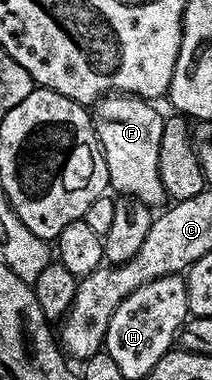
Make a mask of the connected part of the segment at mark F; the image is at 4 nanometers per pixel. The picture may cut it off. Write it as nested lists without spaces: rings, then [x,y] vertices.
[[[110,94],[92,105],[93,129],[101,143],[101,153],[107,162],[109,188],[123,196],[133,196],[139,202],[164,205],[167,197],[159,178],[159,146],[163,142],[166,117],[156,112],[154,105],[141,96]]]

